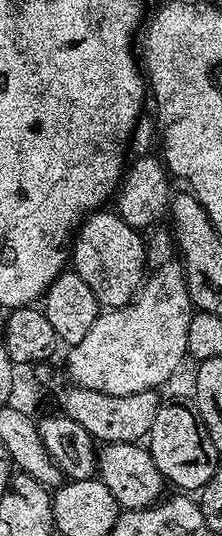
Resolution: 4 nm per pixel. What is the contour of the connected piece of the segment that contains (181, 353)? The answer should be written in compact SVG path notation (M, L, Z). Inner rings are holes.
M169 261L162 264L145 278L133 302L124 307L101 310L90 328L90 333L86 333L86 337L82 337L82 341L78 341L78 345L74 345L67 352L67 378L80 387L105 391L111 395L129 395L160 389L188 355L186 333L190 330L193 314L194 308L188 295L188 280L183 262Z

